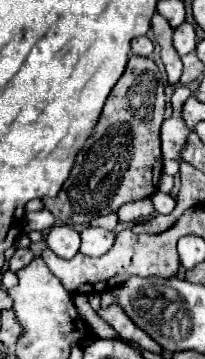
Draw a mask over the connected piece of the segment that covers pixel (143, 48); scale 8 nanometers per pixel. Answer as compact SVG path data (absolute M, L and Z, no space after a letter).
M140 36L140 38L132 40L132 54L136 54L136 56L150 56L152 50L154 50L154 44L150 42L148 36Z

